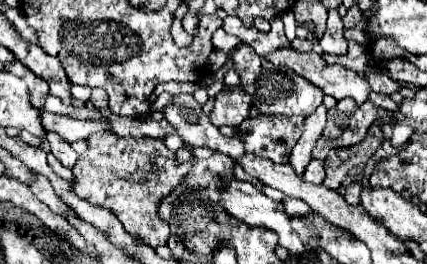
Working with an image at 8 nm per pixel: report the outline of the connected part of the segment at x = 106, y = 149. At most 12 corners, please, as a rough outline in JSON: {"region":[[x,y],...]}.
{"region":[[90,134],[78,198],[106,206],[144,244],[167,244],[156,214],[184,168],[160,138]]}

